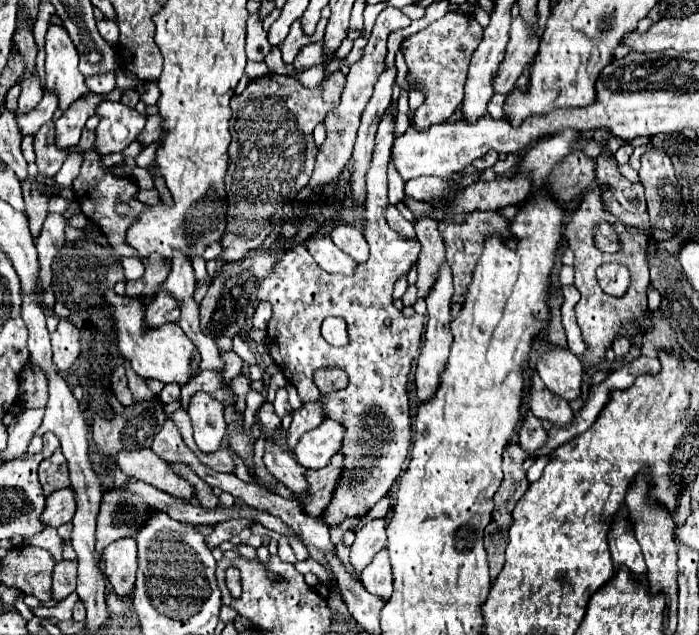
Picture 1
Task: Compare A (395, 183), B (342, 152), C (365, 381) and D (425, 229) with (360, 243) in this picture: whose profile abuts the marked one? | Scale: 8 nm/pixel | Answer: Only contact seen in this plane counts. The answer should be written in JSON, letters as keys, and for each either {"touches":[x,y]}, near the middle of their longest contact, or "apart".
{"A":"apart","B":"apart","C":{"touches":[366,243]},"D":"apart"}

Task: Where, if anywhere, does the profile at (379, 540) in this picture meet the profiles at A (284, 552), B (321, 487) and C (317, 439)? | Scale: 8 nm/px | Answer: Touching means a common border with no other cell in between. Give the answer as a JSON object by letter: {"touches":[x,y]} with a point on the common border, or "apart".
{"A":"apart","B":"apart","C":"apart"}

